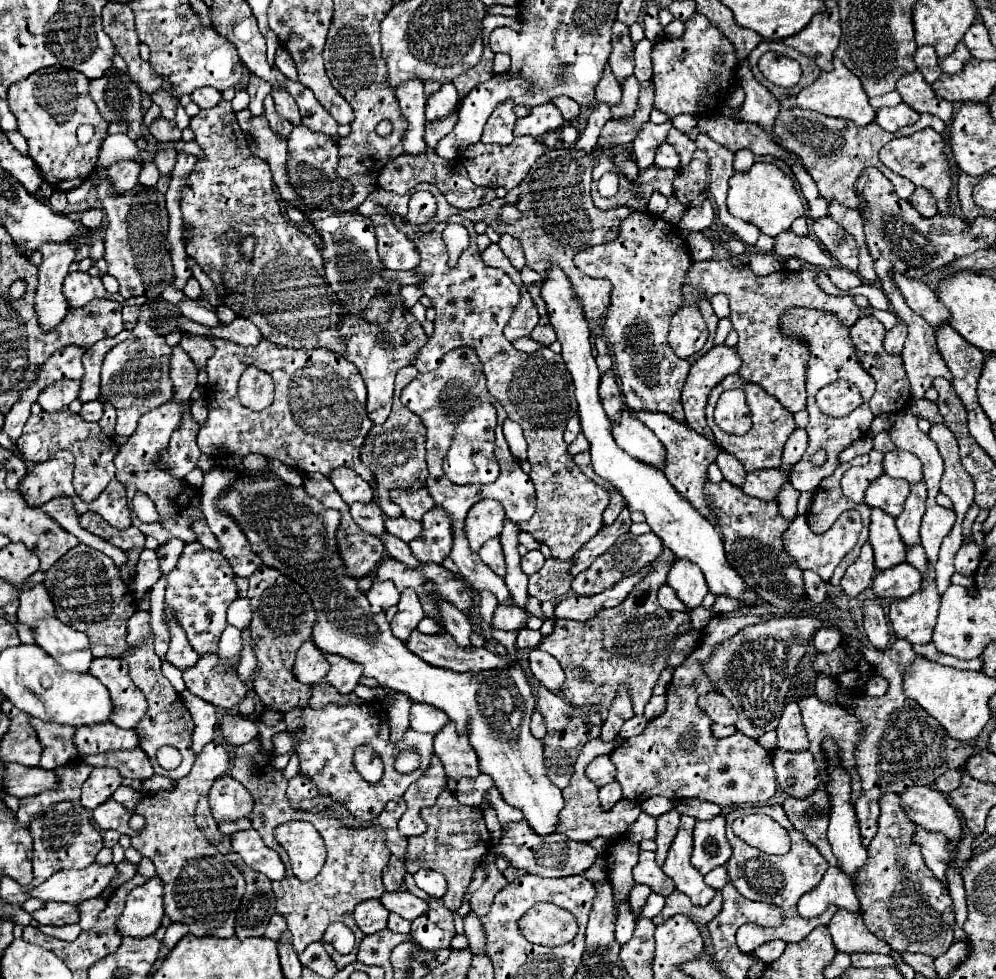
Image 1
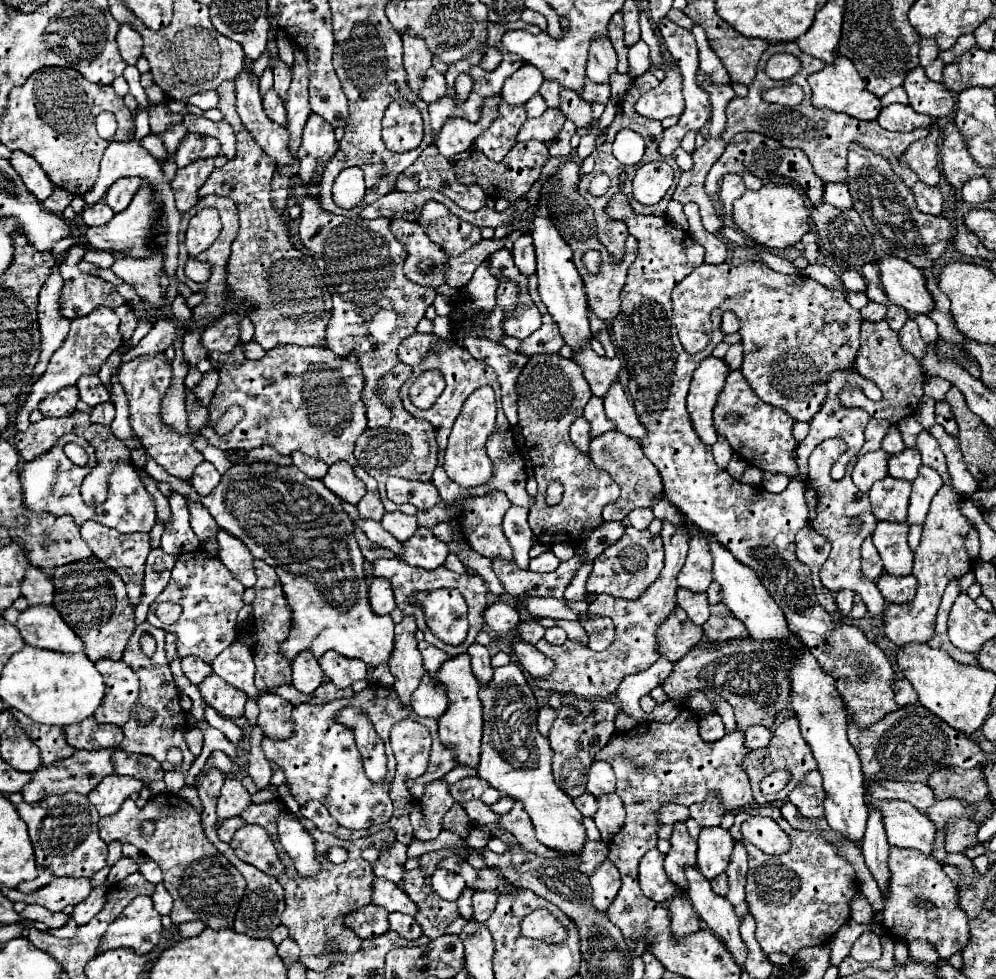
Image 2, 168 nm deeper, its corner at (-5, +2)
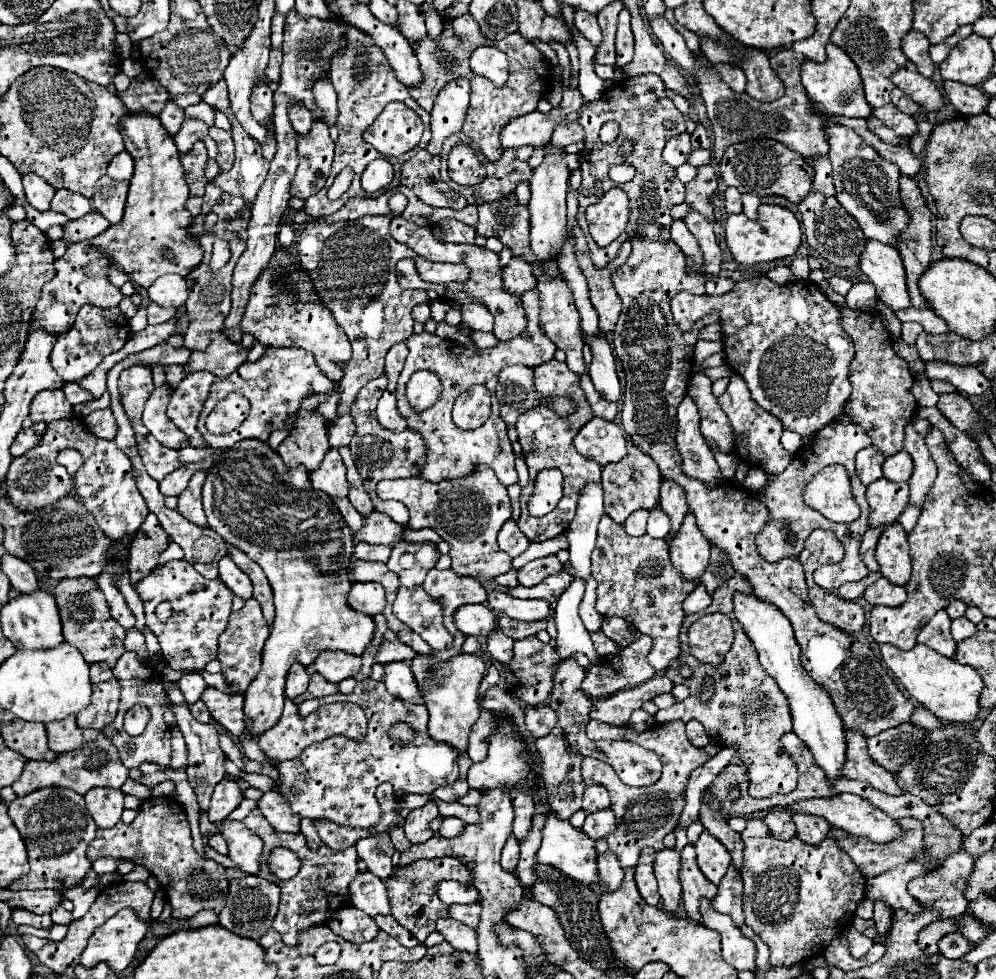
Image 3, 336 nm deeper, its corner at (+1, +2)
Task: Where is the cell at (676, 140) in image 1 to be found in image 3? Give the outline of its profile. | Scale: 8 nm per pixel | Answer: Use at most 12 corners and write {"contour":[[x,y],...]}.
{"contour":[[702,124],[692,134],[694,148],[710,148],[712,142]]}

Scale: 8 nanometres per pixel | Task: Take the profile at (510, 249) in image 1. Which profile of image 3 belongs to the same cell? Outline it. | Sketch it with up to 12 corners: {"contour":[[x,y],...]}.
{"contour":[[512,258],[502,272],[506,292],[522,296],[536,288],[522,258]]}

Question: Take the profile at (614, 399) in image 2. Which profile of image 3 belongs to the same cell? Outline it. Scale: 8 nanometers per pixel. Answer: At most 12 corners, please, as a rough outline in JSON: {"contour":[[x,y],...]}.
{"contour":[[604,334],[582,340],[592,350],[588,370],[598,394],[610,402],[620,398],[614,356]]}

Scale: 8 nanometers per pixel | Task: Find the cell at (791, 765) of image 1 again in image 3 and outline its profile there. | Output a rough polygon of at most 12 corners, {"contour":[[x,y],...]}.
{"contour":[[794,814],[796,836],[818,846],[828,836],[828,822]]}

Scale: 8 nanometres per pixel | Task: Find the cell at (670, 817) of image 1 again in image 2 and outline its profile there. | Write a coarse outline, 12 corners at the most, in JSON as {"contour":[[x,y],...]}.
{"contour":[[676,822],[664,872],[686,888],[684,866],[696,864],[696,840]]}

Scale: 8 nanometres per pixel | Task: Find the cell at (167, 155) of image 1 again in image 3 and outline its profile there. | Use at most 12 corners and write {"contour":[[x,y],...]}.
{"contour":[[166,102],[160,118],[168,134],[180,130],[186,120],[184,110]]}

